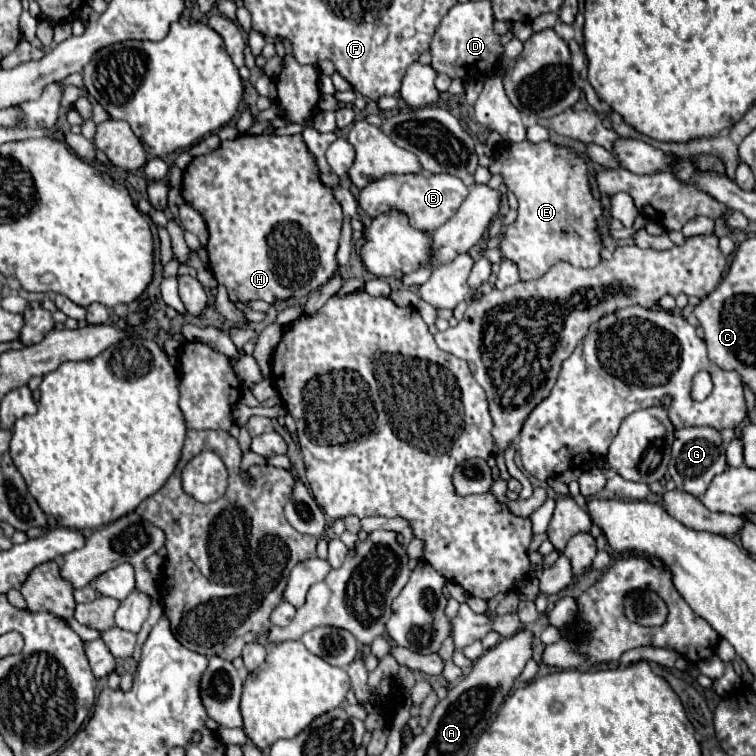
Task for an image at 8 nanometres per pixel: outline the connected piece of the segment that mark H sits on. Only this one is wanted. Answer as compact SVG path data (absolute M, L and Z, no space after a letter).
M241 134L235 140L225 140L219 150L193 158L183 172L181 190L185 202L193 206L207 224L209 266L217 282L227 288L231 302L275 302L307 296L335 274L335 252L339 248L343 212L333 192L321 184L313 154L307 150L299 134Z

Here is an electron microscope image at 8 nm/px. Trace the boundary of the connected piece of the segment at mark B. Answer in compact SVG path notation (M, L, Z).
M385 174L373 182L369 182L365 188L359 190L357 202L359 208L369 218L377 218L379 214L387 214L393 208L407 214L409 224L421 232L433 232L441 224L445 224L463 204L467 196L467 186L451 174Z

